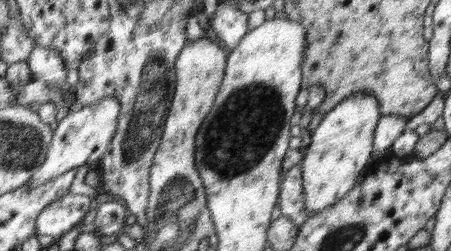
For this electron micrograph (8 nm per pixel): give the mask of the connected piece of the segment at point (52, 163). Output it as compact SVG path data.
M117 98L101 99L99 103L91 106L77 107L69 111L60 121L56 121L45 160L25 185L28 185L28 188L39 188L68 170L77 169L85 164L94 166L113 140L121 108L122 105Z

